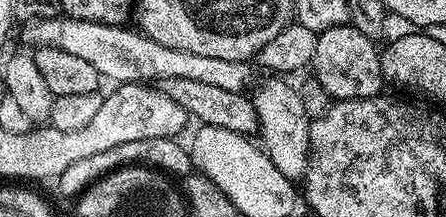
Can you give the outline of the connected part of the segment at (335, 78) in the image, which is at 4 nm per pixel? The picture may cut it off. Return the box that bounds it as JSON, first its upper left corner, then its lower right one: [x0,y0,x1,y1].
[312,23,384,101]

